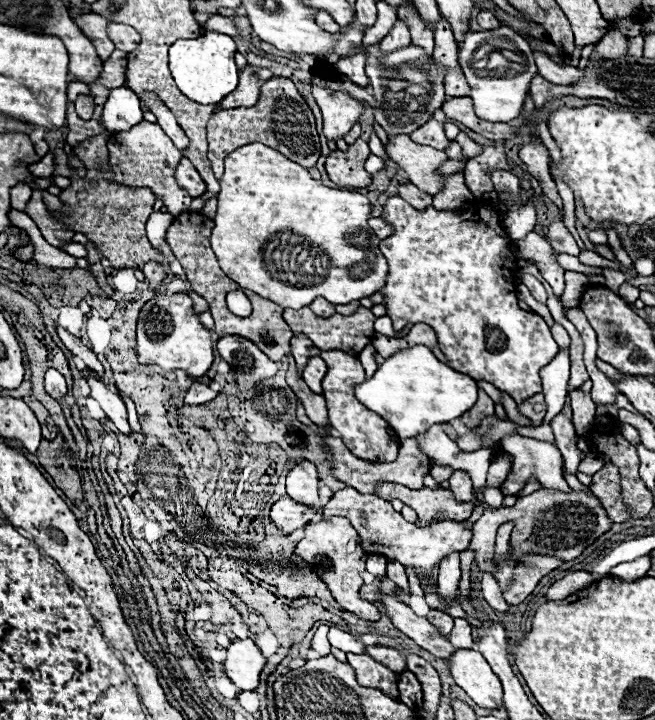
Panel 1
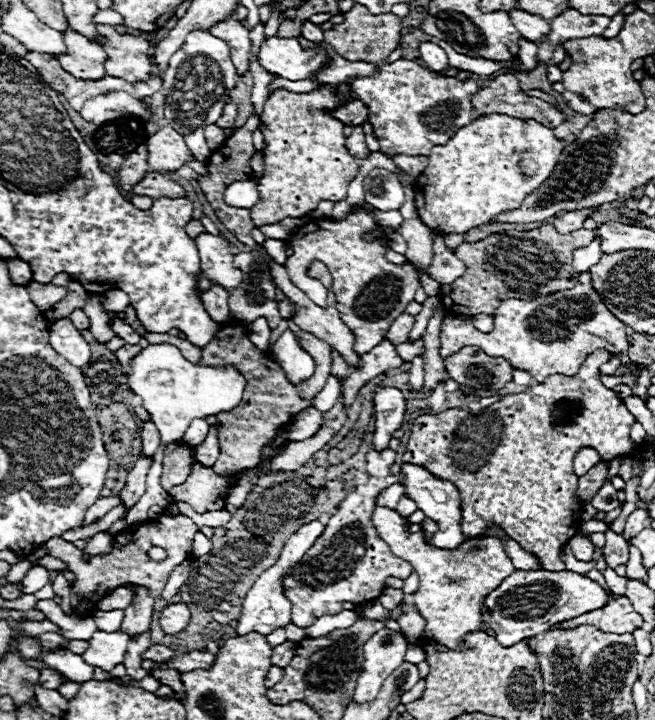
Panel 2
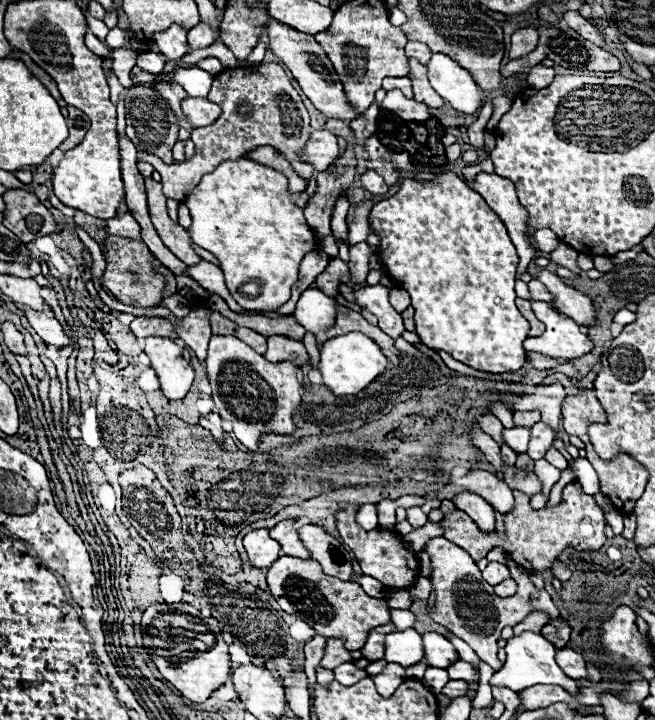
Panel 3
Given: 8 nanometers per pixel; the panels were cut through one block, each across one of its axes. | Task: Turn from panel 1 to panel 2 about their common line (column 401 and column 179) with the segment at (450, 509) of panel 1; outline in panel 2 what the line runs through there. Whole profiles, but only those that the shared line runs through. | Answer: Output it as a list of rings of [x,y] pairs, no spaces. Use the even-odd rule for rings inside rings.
[[[194,462],[186,484],[174,486],[168,494],[172,500],[186,502],[198,514],[222,510],[226,506],[226,478],[218,476],[212,468]]]

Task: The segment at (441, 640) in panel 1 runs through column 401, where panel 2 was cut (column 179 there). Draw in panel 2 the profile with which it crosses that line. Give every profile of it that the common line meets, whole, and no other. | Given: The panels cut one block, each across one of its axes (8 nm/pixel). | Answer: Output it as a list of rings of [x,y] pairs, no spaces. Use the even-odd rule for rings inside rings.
[[[184,602],[178,604],[168,604],[162,612],[160,612],[160,626],[166,634],[174,634],[186,628],[190,620],[190,610]]]

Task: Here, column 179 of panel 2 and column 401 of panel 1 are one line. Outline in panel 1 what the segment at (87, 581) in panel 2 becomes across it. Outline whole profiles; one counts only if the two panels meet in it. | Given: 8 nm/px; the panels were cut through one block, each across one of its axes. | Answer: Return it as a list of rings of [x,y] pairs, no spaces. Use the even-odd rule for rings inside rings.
[[[346,486],[344,490],[336,492],[330,498],[330,502],[324,506],[322,512],[324,512],[326,520],[332,516],[348,518],[352,522],[352,526],[356,528],[356,532],[360,534],[362,548],[366,554],[380,554],[380,556],[386,556],[388,560],[400,562],[404,568],[414,568],[420,582],[430,578],[432,570],[448,554],[462,552],[464,548],[468,548],[468,542],[472,538],[472,528],[464,528],[460,522],[454,522],[454,520],[436,522],[430,526],[406,522],[400,516],[400,512],[396,512],[392,508],[392,504],[388,500],[380,500],[380,496],[376,496],[376,494],[360,494],[352,486]],[[360,512],[364,512],[366,518],[370,520],[366,528],[360,524]]]

